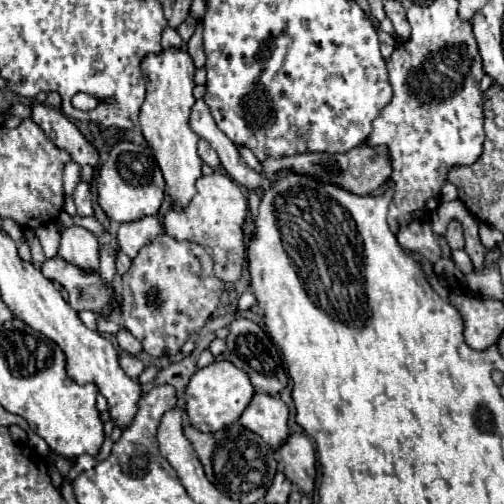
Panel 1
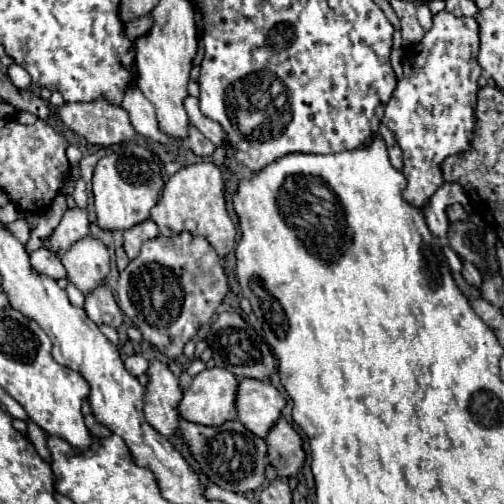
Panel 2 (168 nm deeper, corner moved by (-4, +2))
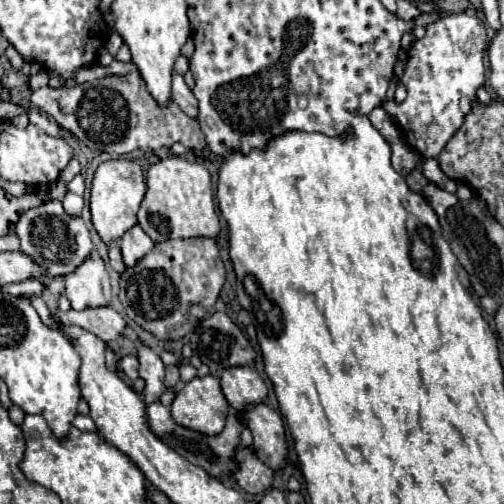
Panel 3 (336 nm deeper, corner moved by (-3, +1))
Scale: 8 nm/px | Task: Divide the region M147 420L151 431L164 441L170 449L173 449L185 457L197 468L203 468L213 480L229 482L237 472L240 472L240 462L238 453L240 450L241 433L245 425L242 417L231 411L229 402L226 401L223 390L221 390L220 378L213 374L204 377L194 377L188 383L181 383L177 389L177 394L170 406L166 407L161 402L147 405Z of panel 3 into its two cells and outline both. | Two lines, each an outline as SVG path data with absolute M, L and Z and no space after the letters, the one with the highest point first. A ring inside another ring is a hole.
M213 374L204 377L194 377L188 383L181 383L177 394L170 405L171 415L178 425L197 430L205 435L218 435L225 428L228 413L231 412L221 390L220 378Z
M161 402L147 405L147 420L149 428L161 441L185 457L185 460L197 465L197 468L203 468L209 476L213 477L213 480L229 482L227 479L231 481L237 472L240 472L238 453L241 433L245 424L242 417L236 415L236 412L228 413L225 428L218 435L205 435L205 433L199 433L197 430L178 425L171 415L170 406L166 407Z

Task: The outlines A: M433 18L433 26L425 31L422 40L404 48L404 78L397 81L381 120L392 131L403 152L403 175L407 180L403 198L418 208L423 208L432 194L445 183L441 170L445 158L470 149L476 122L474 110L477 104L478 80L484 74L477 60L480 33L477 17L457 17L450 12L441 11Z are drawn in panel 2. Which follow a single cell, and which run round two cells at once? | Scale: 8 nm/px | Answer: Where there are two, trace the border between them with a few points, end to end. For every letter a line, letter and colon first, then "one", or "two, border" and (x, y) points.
A: one

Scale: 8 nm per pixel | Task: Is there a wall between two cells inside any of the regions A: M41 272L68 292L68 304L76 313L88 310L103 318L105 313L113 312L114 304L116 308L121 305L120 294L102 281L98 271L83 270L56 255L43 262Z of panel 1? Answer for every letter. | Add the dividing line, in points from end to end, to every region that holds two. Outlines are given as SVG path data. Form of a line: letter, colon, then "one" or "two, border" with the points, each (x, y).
A: one

